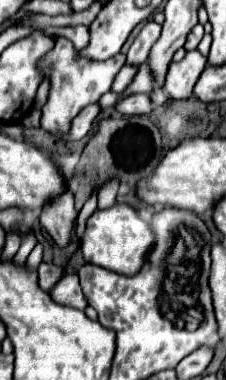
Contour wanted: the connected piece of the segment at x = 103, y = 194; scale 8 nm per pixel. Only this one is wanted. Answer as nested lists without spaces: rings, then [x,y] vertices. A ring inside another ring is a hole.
[[[117,178],[105,180],[105,184],[99,190],[99,210],[111,208],[115,204],[115,200],[117,200],[117,188],[119,188],[119,180]]]

